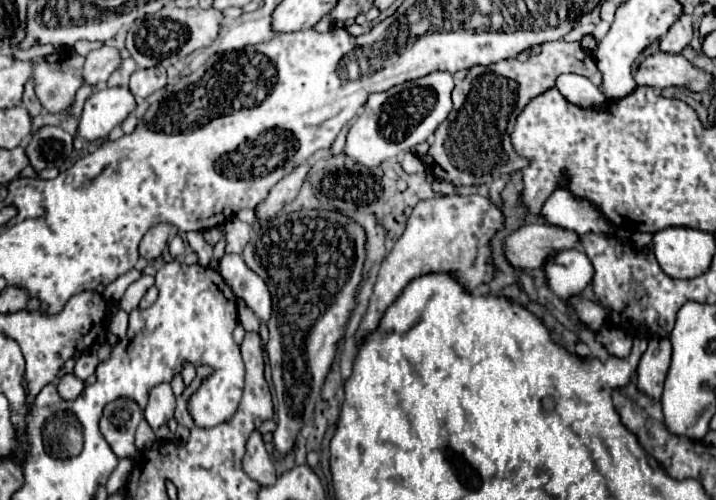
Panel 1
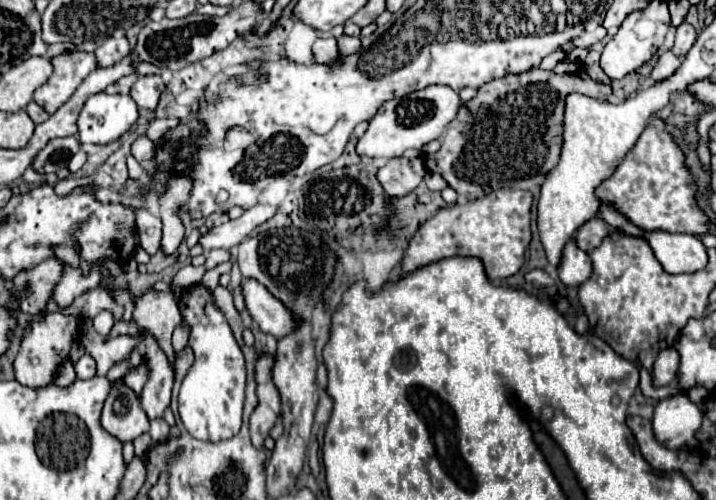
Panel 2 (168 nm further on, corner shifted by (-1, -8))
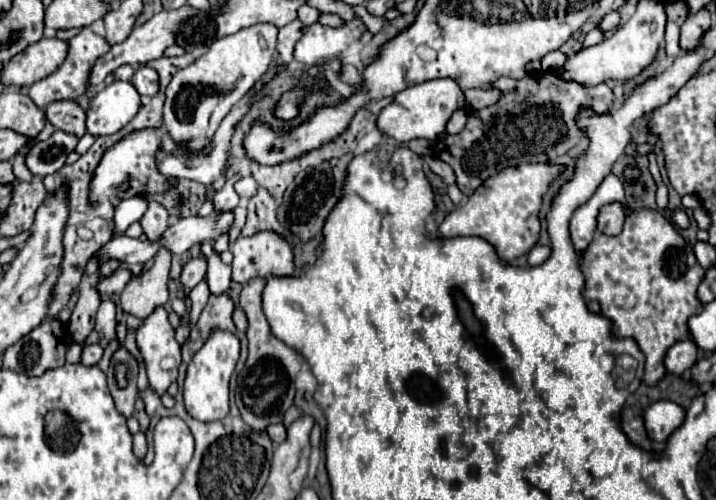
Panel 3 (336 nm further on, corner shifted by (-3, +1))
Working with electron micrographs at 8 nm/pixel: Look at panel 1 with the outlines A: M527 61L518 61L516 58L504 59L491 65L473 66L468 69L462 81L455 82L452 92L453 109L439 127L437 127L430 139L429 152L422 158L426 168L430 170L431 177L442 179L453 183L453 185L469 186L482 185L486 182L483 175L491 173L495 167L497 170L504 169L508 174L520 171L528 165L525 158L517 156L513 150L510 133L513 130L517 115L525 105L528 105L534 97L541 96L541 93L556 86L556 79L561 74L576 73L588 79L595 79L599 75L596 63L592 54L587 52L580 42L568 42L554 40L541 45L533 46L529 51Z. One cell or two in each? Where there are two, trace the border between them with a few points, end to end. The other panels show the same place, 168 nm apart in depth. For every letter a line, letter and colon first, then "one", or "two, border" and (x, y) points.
A: one

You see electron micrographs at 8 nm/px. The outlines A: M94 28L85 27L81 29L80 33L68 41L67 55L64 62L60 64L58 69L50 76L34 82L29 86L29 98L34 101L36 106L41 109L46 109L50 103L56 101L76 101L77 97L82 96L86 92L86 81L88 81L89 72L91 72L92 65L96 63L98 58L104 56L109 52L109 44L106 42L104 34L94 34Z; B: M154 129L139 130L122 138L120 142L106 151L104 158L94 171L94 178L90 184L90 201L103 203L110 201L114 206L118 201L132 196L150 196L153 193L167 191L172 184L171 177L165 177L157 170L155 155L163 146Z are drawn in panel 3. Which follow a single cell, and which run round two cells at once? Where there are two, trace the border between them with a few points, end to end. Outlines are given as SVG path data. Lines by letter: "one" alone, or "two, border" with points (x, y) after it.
A: one
B: one

